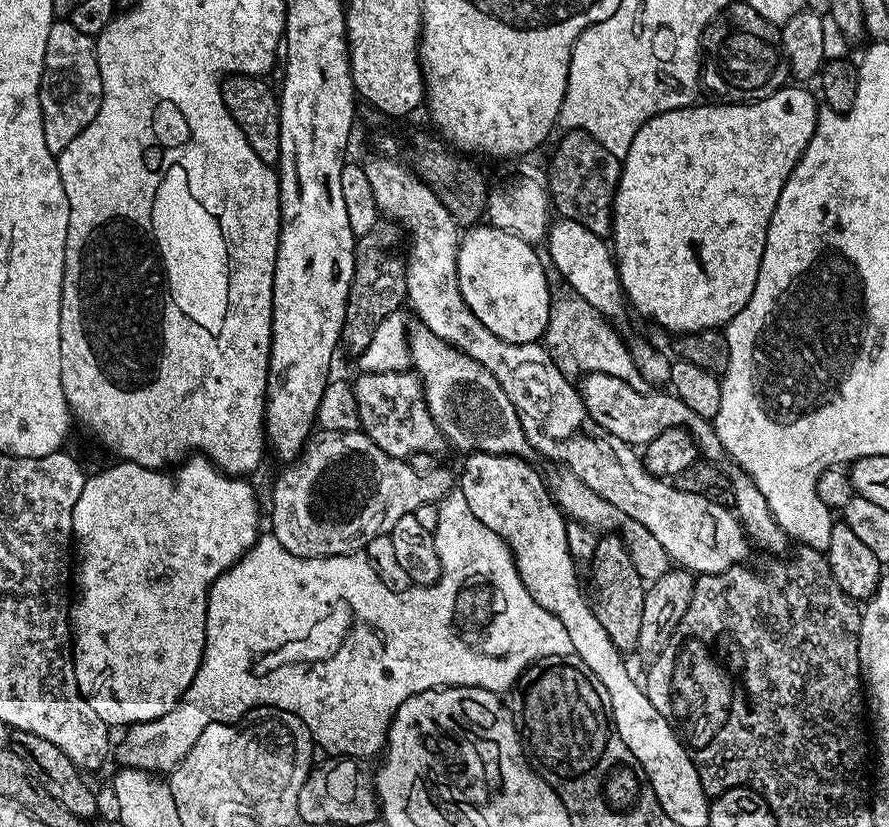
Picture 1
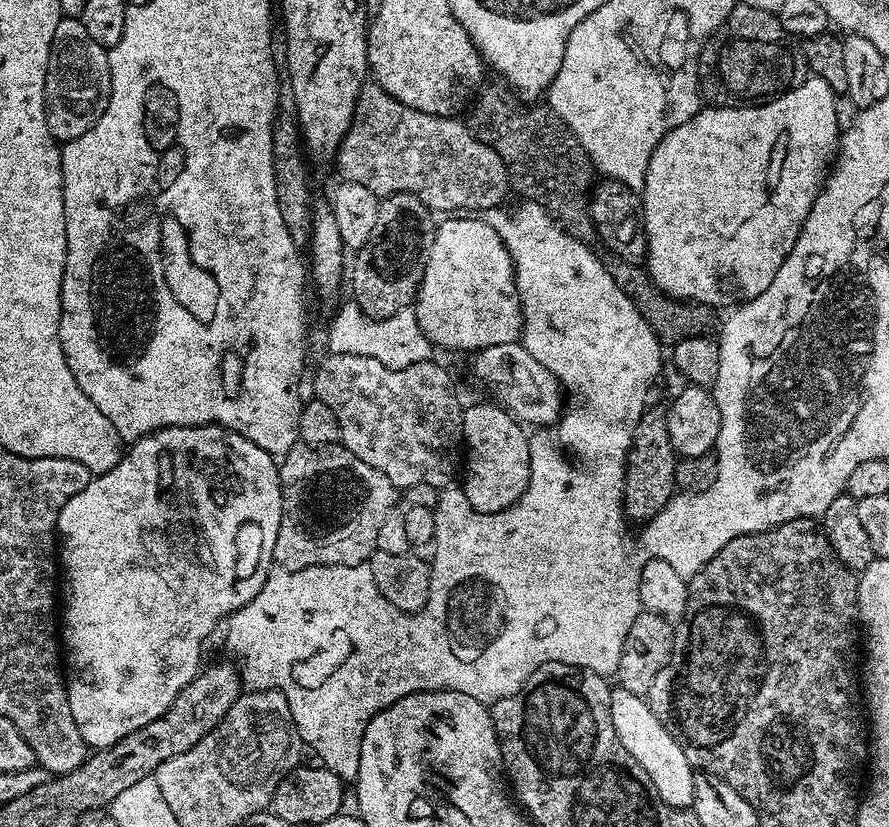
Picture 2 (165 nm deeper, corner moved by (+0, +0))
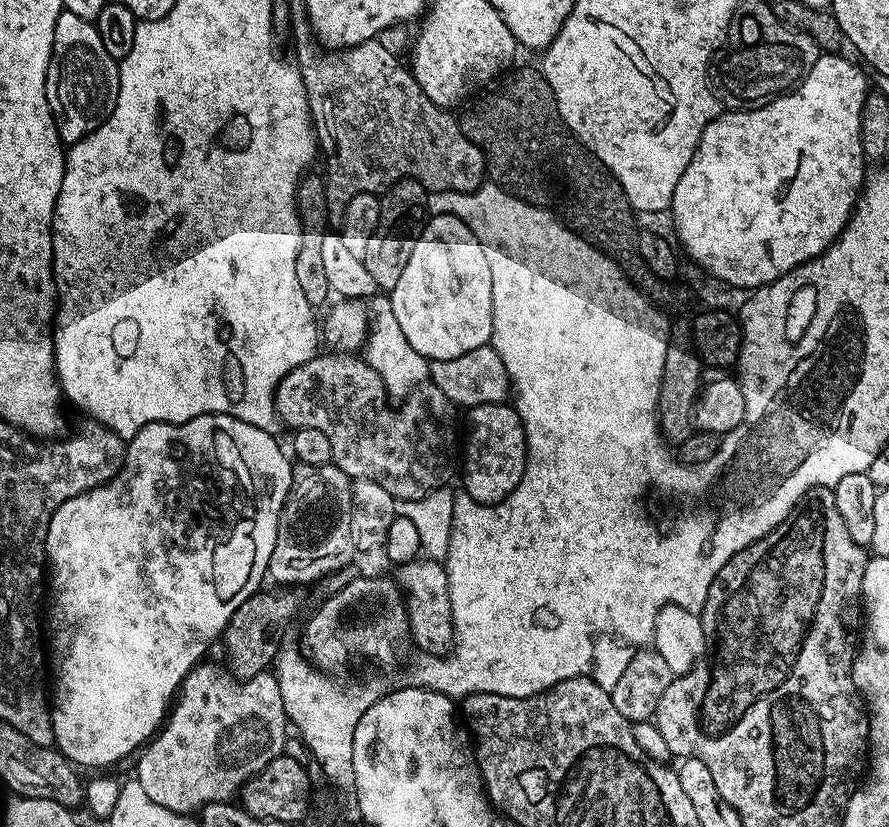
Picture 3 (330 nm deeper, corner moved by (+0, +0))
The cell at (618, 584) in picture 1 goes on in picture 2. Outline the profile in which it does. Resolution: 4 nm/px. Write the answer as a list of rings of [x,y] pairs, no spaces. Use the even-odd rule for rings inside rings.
[[[648,406],[637,415],[636,423],[632,426],[632,441],[628,451],[628,461],[624,464],[624,514],[629,521],[647,522],[654,519],[677,491],[676,462],[678,457],[670,442],[670,430],[666,430],[667,421],[668,414],[663,407],[652,408],[652,406]]]

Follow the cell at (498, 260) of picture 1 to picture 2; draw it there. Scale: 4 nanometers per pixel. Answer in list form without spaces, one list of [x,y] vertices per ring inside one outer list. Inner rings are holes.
[[[448,218],[445,224],[441,223],[439,227],[436,229],[436,233],[434,234],[434,242],[430,246],[430,254],[428,255],[428,261],[426,262],[426,270],[422,274],[422,282],[420,283],[420,289],[416,291],[416,299],[414,301],[414,311],[416,313],[416,317],[418,318],[418,322],[422,326],[422,330],[424,331],[425,341],[437,344],[440,348],[462,348],[464,350],[479,350],[485,348],[486,346],[498,346],[499,344],[514,344],[517,343],[521,339],[522,329],[524,326],[524,313],[520,310],[520,295],[518,294],[518,290],[516,289],[516,267],[512,265],[512,259],[510,258],[510,254],[506,250],[506,246],[502,242],[502,238],[495,232],[492,227],[490,227],[483,218],[472,218],[476,220],[460,220],[464,218]]]

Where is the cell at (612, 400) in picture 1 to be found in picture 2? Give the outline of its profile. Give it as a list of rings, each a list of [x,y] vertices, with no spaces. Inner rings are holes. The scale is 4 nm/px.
[[[523,343],[486,346],[479,349],[475,356],[476,361],[472,364],[473,374],[489,386],[493,394],[497,396],[493,397],[521,424],[552,426],[559,421],[566,404],[562,385],[554,374],[550,374],[546,366],[542,366],[542,362],[538,362],[538,358],[534,358],[534,354],[530,354],[530,350],[524,348]]]

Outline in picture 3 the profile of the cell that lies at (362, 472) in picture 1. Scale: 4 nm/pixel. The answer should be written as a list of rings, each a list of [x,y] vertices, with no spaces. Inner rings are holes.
[[[297,463],[292,469],[290,490],[280,511],[278,538],[274,542],[274,554],[270,554],[267,579],[280,586],[300,586],[311,580],[318,580],[330,572],[344,568],[355,556],[358,549],[350,530],[350,510],[352,509],[352,480],[334,463],[326,466],[306,466]]]

